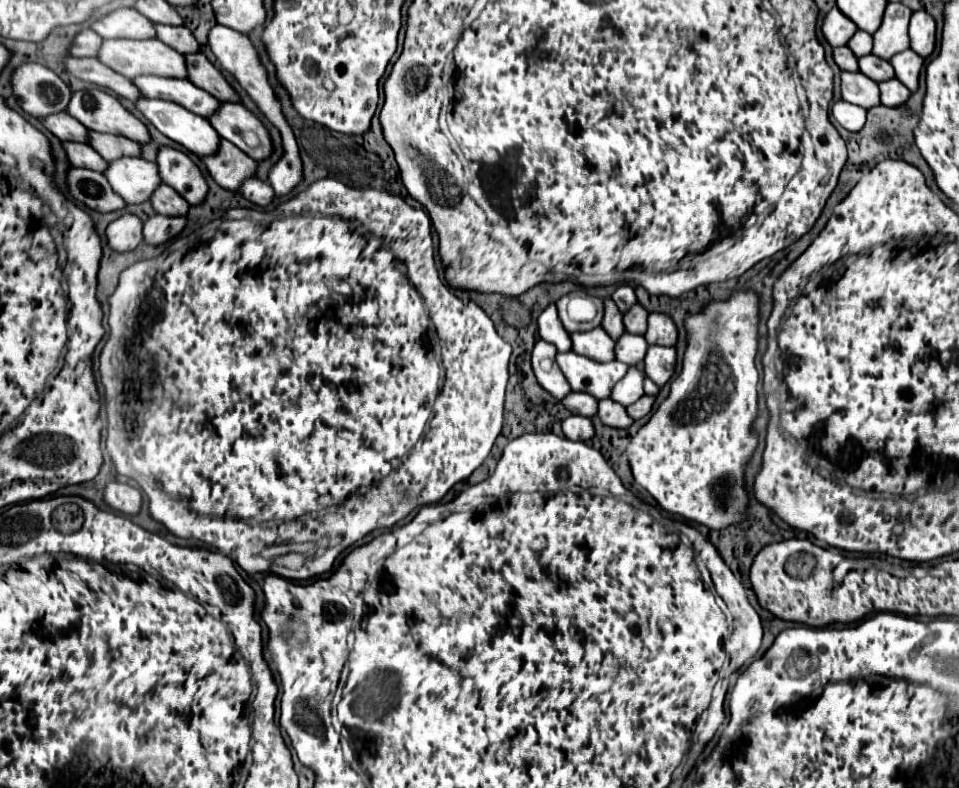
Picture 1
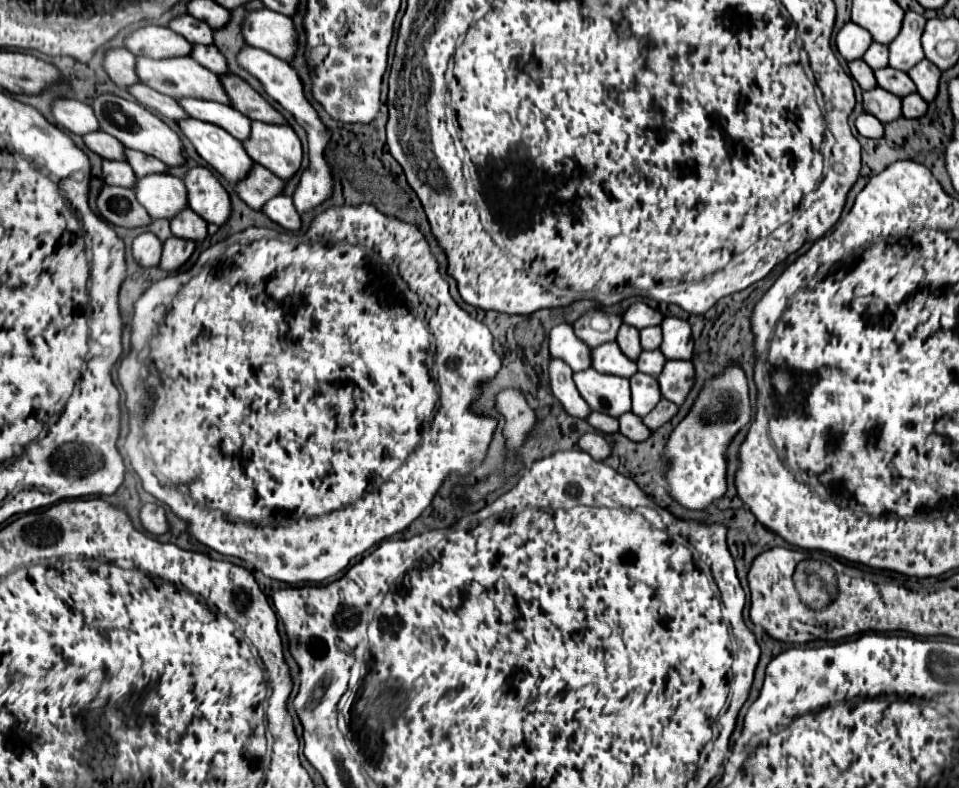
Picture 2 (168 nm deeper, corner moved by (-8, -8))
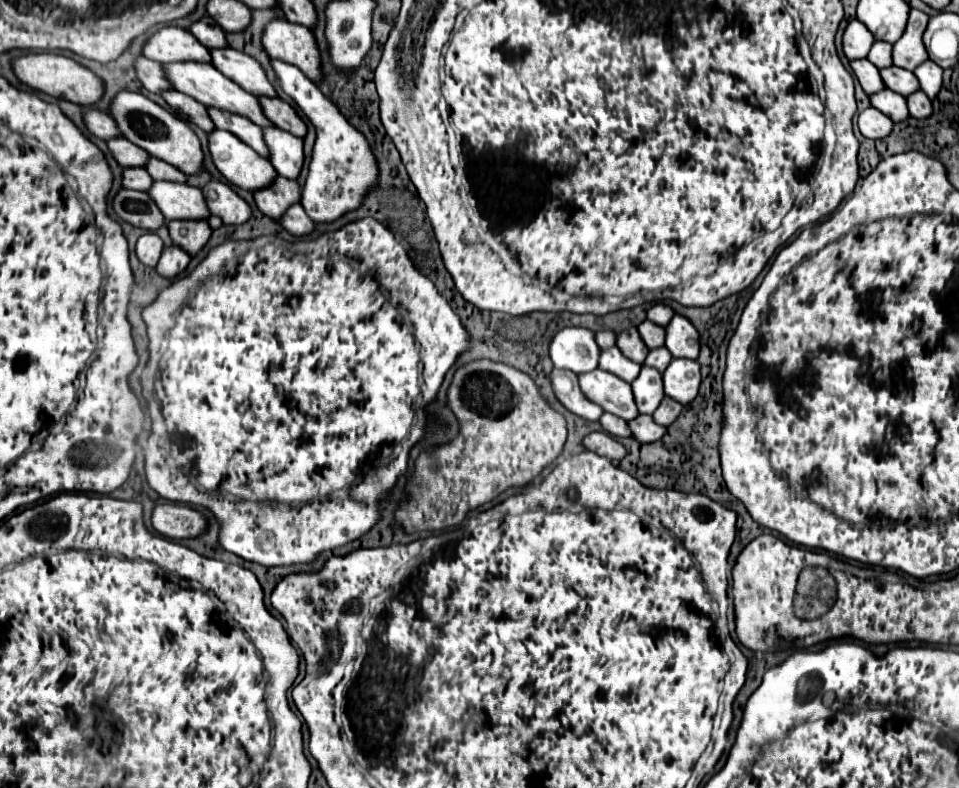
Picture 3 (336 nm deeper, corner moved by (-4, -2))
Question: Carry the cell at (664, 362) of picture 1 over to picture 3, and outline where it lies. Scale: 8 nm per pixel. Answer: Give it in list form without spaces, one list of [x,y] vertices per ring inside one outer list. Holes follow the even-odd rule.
[[[672,359],[664,375],[664,391],[674,401],[688,405],[698,395],[700,365],[690,359]]]

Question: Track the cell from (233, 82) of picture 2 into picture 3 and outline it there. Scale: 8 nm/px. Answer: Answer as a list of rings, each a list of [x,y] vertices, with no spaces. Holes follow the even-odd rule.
[[[260,97],[260,105],[266,113],[266,117],[270,121],[274,121],[276,127],[280,129],[286,129],[288,133],[304,139],[308,129],[306,129],[306,123],[300,119],[300,115],[288,105],[284,103],[282,99],[268,99],[268,97]]]

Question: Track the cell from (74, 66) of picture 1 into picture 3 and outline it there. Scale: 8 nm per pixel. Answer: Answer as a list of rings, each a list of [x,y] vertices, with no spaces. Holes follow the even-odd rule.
[[[166,91],[166,93],[162,93],[162,97],[164,97],[164,101],[166,101],[180,117],[184,117],[186,121],[198,125],[198,127],[204,129],[206,133],[212,133],[212,131],[216,129],[216,125],[210,121],[208,109],[206,109],[202,103],[194,101],[192,97],[182,95],[182,93],[178,93],[178,91]]]

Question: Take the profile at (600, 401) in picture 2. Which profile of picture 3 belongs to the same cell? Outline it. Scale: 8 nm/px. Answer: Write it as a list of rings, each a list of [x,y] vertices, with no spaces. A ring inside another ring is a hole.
[[[594,369],[594,373],[582,373],[580,387],[584,395],[604,411],[610,411],[626,421],[632,421],[640,415],[634,403],[632,387],[608,371]]]

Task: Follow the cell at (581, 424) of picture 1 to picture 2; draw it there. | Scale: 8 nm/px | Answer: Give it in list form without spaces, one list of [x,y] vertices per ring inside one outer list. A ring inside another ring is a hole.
[[[584,433],[580,437],[578,445],[580,445],[582,451],[586,451],[596,461],[602,461],[602,459],[606,459],[610,455],[610,447],[608,447],[602,433]]]

